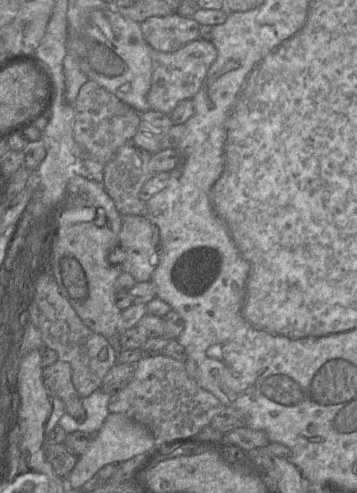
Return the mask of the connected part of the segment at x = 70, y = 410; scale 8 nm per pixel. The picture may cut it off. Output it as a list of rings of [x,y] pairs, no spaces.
[[[58,360],[43,368],[42,380],[44,385],[63,401],[66,413],[78,422],[86,419],[81,397],[72,382],[72,370],[69,363]]]

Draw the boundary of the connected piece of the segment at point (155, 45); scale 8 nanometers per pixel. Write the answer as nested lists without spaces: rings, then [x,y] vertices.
[[[177,13],[150,17],[140,26],[150,47],[161,52],[175,52],[200,39],[201,24],[192,17],[183,17]]]

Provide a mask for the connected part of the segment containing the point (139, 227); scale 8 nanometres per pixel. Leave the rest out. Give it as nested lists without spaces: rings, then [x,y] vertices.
[[[122,216],[118,243],[126,252],[122,272],[132,275],[138,283],[150,281],[160,254],[158,227],[145,216]]]

